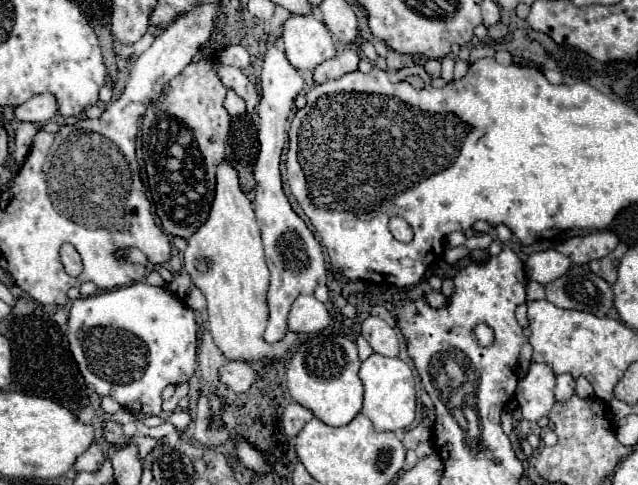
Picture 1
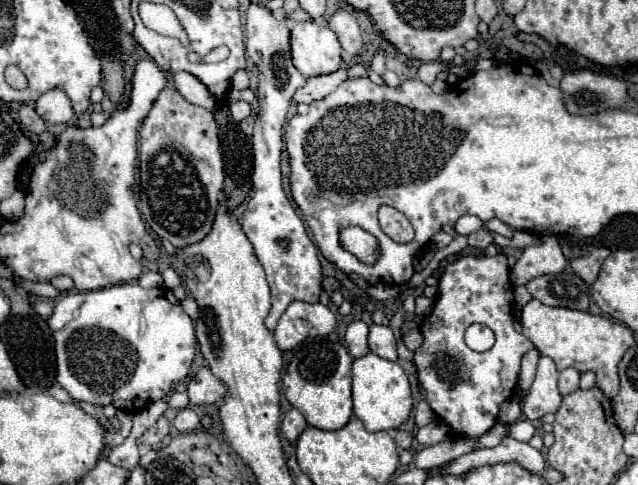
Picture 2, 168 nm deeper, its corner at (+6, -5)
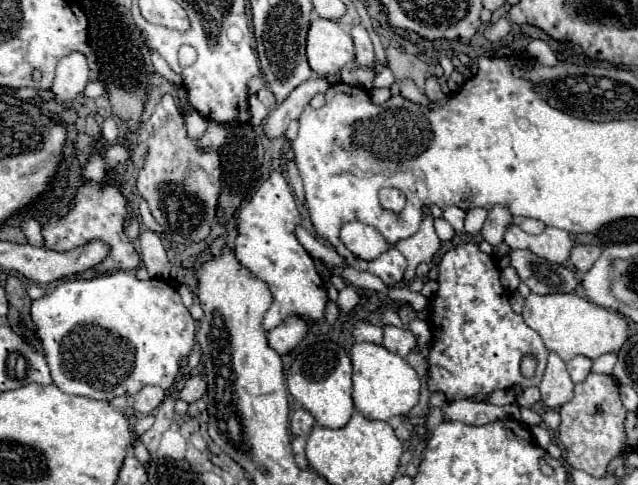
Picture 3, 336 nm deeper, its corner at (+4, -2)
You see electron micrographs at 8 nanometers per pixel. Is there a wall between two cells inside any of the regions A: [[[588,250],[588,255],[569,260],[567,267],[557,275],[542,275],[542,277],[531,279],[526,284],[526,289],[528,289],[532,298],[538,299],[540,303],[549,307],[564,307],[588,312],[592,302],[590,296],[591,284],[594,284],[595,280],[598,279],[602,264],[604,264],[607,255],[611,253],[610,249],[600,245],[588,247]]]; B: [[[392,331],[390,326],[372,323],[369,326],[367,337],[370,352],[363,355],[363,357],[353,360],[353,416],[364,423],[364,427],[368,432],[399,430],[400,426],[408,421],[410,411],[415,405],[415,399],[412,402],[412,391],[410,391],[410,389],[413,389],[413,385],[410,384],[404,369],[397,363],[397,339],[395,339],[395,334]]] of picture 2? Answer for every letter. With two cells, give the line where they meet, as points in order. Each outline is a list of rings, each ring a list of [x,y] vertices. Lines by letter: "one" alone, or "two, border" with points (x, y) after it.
A: two, border (568, 264), (584, 281), (590, 284)
B: two, border (370, 352), (383, 357), (396, 362)

